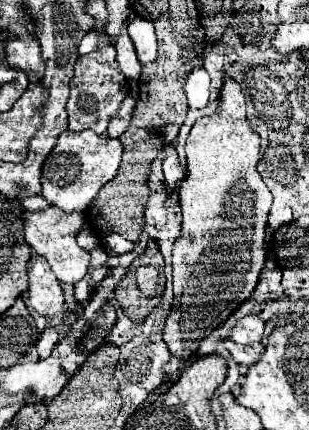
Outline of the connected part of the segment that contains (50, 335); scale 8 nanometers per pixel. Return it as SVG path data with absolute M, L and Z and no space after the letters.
M48 328L48 330L43 331L36 342L38 358L40 358L40 360L44 360L44 358L48 358L48 356L50 356L50 352L52 352L52 348L54 348L56 340L58 340L58 332L56 332L54 328Z

